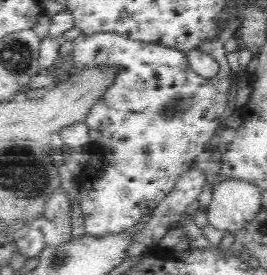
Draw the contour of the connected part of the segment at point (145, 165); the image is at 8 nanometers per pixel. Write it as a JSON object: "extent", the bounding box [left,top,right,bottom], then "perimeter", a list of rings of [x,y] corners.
{"extent":[69,32,231,232],"perimeter":[[[115,32],[81,34],[73,40],[72,45],[77,61],[76,70],[102,63],[119,63],[123,67],[115,82],[84,120],[91,129],[101,132],[98,140],[101,149],[98,164],[93,168],[83,169],[73,180],[74,188],[69,191],[70,198],[77,200],[82,207],[86,232],[119,232],[143,222],[168,192],[173,190],[185,170],[195,165],[195,158],[205,151],[205,146],[219,126],[220,114],[228,107],[231,98],[231,68],[221,40],[205,40],[200,47],[203,55],[209,55],[217,62],[218,72],[213,77],[201,76],[193,71],[188,56],[195,47],[173,48],[133,40],[130,36]]]}

